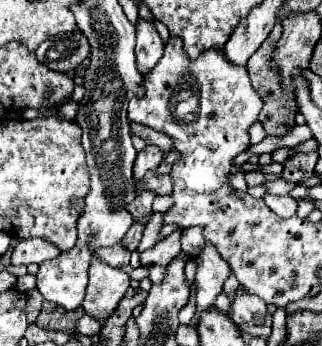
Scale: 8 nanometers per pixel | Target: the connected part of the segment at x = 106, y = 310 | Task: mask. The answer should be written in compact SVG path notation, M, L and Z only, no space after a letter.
M93 257L89 267L89 285L83 301L83 311L99 319L101 325L105 325L105 321L117 309L119 301L125 297L129 281L131 277L125 271L105 267L105 263Z

